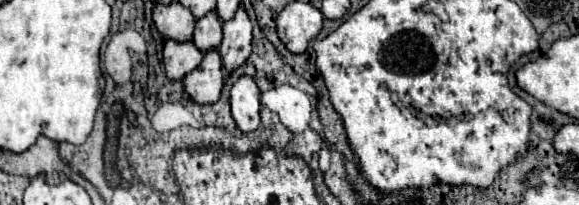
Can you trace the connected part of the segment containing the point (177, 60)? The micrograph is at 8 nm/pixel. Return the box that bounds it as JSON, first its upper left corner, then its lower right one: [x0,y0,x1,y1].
[164,41,202,79]

